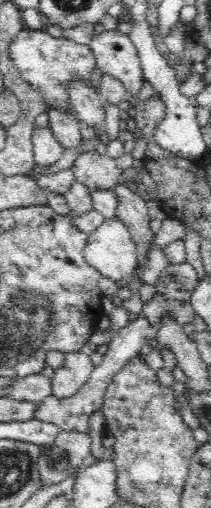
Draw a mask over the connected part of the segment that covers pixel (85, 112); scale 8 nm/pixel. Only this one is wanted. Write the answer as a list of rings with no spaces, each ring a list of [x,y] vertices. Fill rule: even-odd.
[[[82,79],[71,81],[69,104],[74,107],[75,117],[90,128],[104,128],[106,110],[98,92]]]

